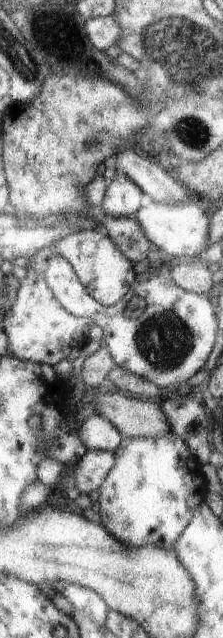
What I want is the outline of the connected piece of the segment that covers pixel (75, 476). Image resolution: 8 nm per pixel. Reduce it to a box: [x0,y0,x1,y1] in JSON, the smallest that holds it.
[71,450,114,494]

